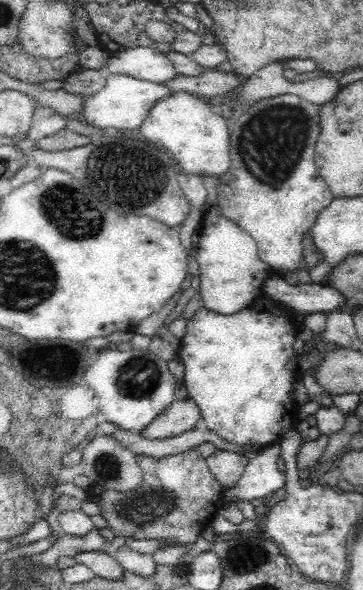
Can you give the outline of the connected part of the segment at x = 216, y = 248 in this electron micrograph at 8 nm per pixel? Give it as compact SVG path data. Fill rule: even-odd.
M216 204L207 206L197 226L199 239L195 257L199 265L199 287L203 306L222 315L246 309L262 293L263 283L275 274L259 256L257 243L235 221L220 213Z

